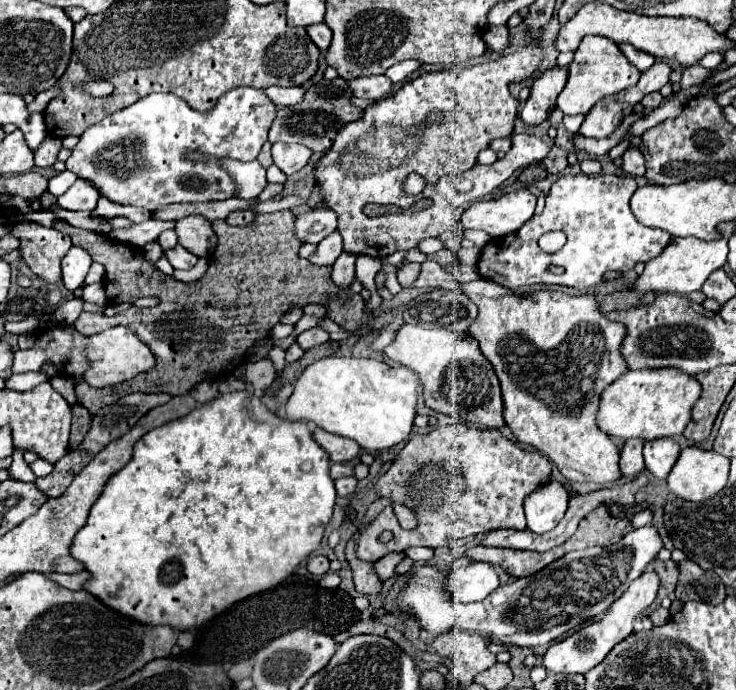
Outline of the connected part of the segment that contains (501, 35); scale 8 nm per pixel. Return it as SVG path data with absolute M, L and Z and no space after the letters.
M487 27L483 33L483 39L487 47L491 49L503 49L509 43L509 33L507 27Z

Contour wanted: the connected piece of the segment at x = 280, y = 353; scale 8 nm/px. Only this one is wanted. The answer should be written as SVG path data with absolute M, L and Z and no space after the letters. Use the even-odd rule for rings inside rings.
M273 347L271 349L271 357L269 357L273 363L275 363L275 369L277 369L277 379L281 377L281 371L285 367L285 351L281 347Z

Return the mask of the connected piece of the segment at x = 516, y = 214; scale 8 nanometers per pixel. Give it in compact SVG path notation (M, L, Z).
M519 189L499 199L471 205L461 215L461 223L465 229L483 229L491 237L503 237L519 231L519 227L533 217L535 205L537 197L529 189Z

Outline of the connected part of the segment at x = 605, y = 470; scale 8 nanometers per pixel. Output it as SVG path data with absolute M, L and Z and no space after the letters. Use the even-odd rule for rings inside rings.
M425 261L421 265L421 273L413 281L413 287L455 289L469 295L469 299L473 299L479 307L479 315L475 323L471 323L469 335L479 341L483 355L491 361L501 381L505 421L519 443L537 447L537 451L547 455L569 481L593 481L603 485L621 479L619 449L607 435L603 435L603 431L595 427L595 407L599 407L599 391L627 371L627 363L623 363L623 355L619 355L619 343L623 341L625 331L621 323L605 319L595 295L565 295L561 291L515 295L507 287L487 279L459 283L435 261Z

